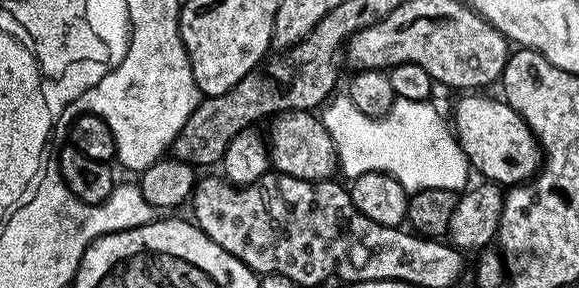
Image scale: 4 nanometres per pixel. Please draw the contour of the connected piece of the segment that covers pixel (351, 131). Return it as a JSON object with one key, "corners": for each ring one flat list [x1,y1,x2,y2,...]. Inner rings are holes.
{"corners":[[332,98,322,108,321,118,325,129,329,129,329,137,333,137,333,145,337,149,339,158,339,171,342,174,347,174,348,180,361,177,370,171,383,171,386,175,392,175,408,193,414,193,421,189,449,189,456,193,462,192,468,186,469,164,448,120,446,123,439,116,439,111,433,104,434,102,431,101,422,103,421,101,396,99,387,116,374,119,361,113,361,109,357,109,357,105,353,105,351,99]]}

